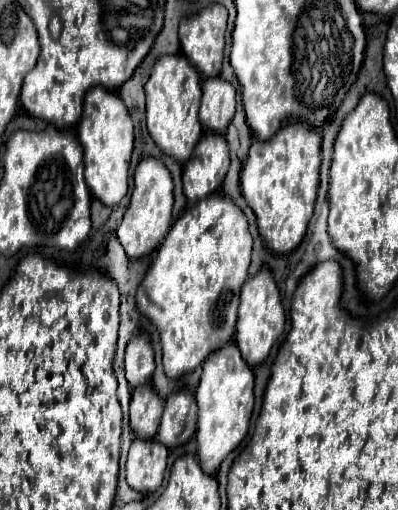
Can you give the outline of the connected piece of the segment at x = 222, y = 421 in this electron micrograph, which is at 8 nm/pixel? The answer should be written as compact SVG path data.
M225 344L221 350L215 350L203 364L201 382L195 390L199 406L199 424L197 424L197 456L201 468L215 476L221 462L241 444L247 436L249 420L253 412L253 370L245 366L241 354L237 354L235 344Z

